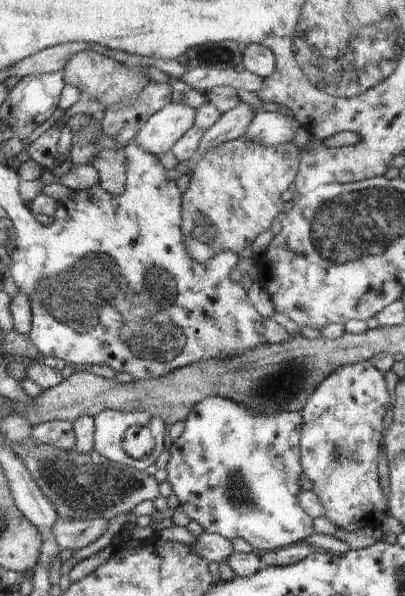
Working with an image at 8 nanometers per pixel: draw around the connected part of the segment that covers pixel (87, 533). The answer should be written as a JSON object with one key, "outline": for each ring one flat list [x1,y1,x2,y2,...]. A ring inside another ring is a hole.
{"outline":[[107,519,94,520,57,520,54,524,54,536,61,550,82,550,85,546,98,540,108,526]]}

